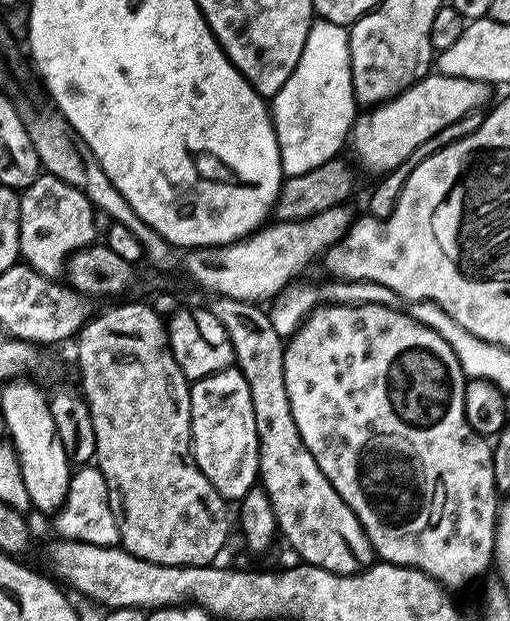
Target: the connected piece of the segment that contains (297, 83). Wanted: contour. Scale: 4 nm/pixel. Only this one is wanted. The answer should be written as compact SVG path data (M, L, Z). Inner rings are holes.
M317 19L307 33L307 45L299 57L299 65L287 77L283 89L271 99L273 128L281 154L281 169L286 176L299 175L313 170L324 162L338 158L341 146L346 146L353 130L353 120L359 114L359 104L353 92L351 81L351 49L349 48L349 27L340 27L326 19Z

